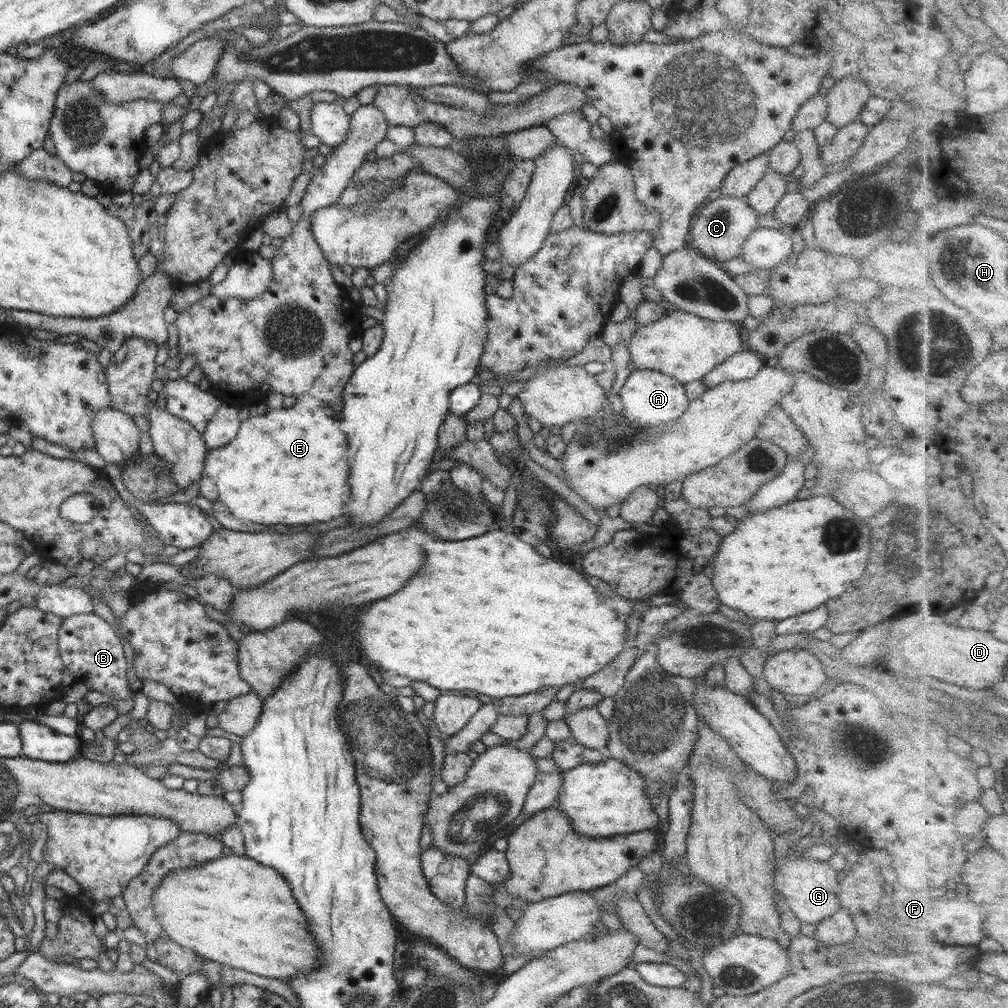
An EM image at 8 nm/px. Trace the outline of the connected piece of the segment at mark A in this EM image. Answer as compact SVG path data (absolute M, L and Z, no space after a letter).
M634 370L626 379L619 396L623 404L622 417L641 427L658 426L677 421L689 407L685 385L655 370Z

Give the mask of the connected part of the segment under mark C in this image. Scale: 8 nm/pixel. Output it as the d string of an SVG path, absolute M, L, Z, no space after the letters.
M720 197L703 205L694 217L687 245L704 257L727 261L740 256L743 244L758 227L759 215L745 198Z

